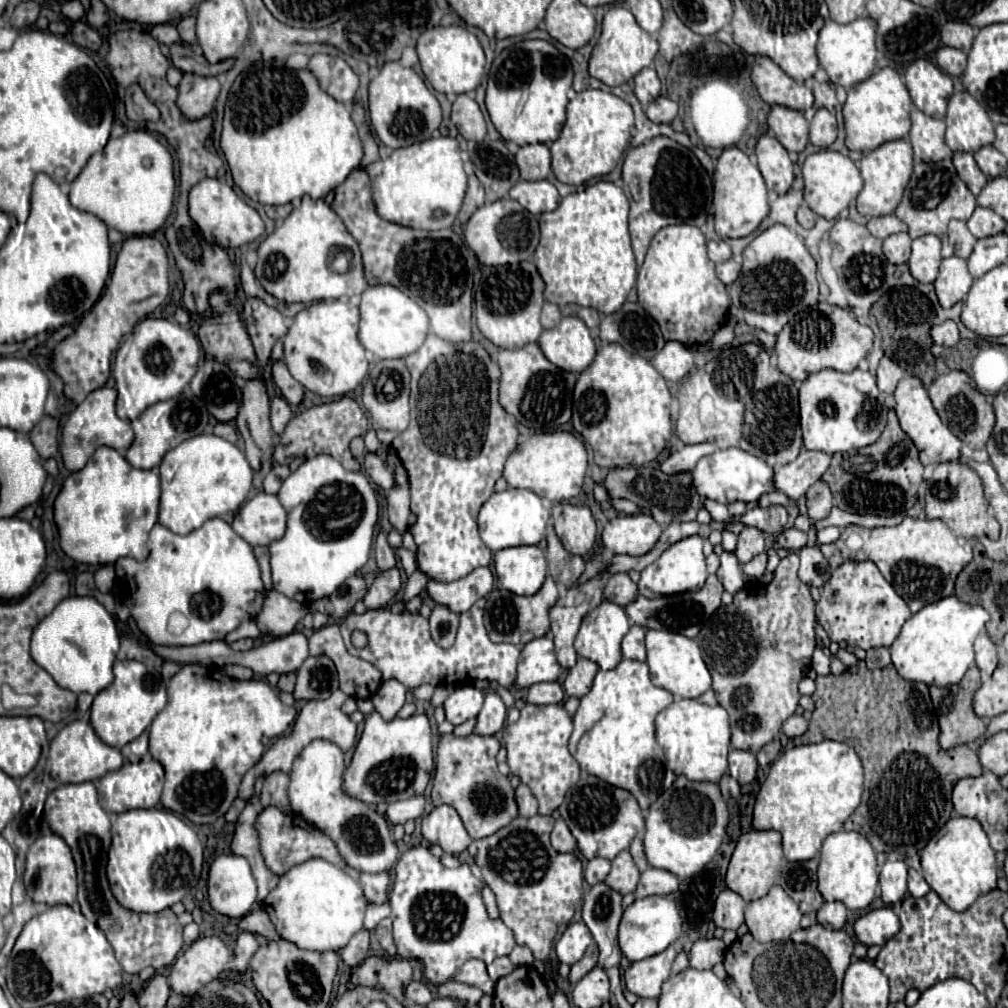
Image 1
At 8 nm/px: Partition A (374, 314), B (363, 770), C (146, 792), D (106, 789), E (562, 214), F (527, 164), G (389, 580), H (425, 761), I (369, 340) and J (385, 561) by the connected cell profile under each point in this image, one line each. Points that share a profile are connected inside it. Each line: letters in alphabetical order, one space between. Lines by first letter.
A I
B H
C D
E
F
G
J

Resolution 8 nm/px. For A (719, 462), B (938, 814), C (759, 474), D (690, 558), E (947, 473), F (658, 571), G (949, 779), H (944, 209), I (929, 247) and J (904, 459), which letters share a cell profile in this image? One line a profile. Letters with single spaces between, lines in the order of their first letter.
A C
B G
D F
E
H
I
J

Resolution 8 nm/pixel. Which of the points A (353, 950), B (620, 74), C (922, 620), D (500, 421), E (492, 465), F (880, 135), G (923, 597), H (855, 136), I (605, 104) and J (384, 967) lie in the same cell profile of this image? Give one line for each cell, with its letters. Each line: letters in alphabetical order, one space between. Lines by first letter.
A
B
C
D E
F H
G
I
J

